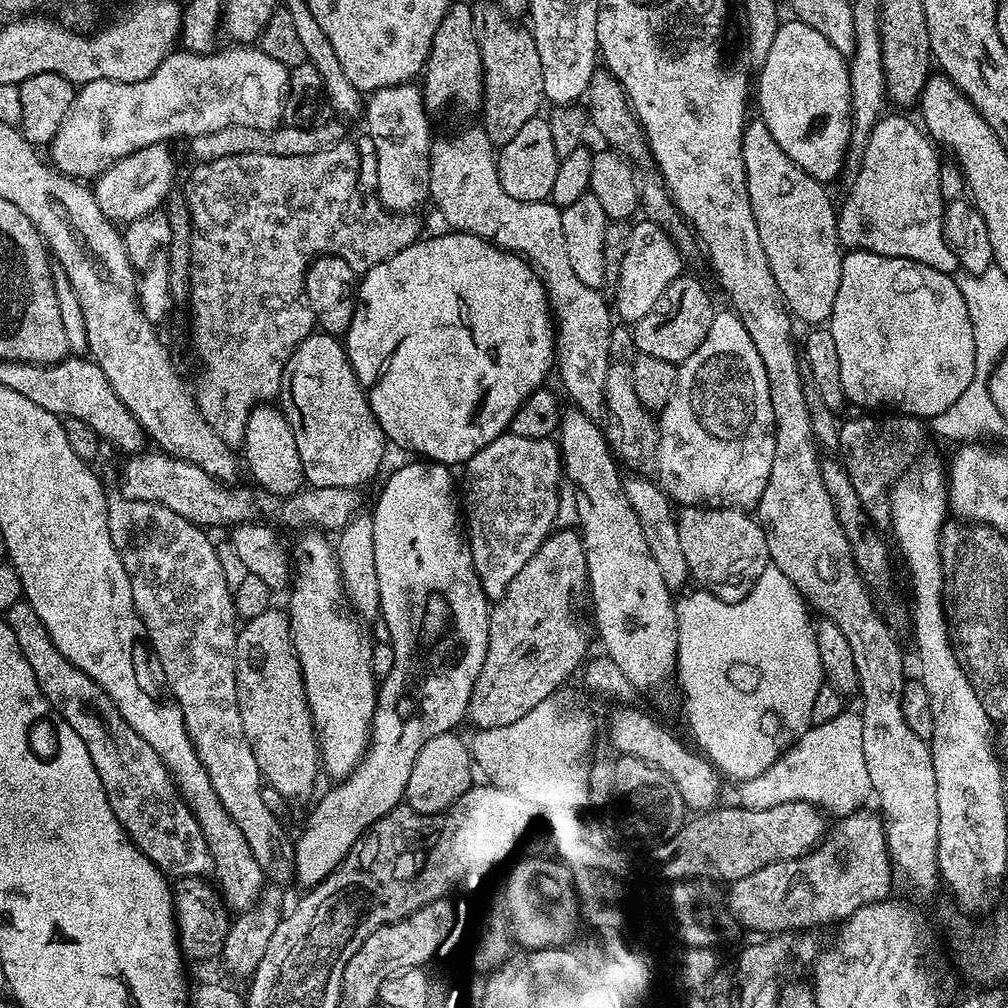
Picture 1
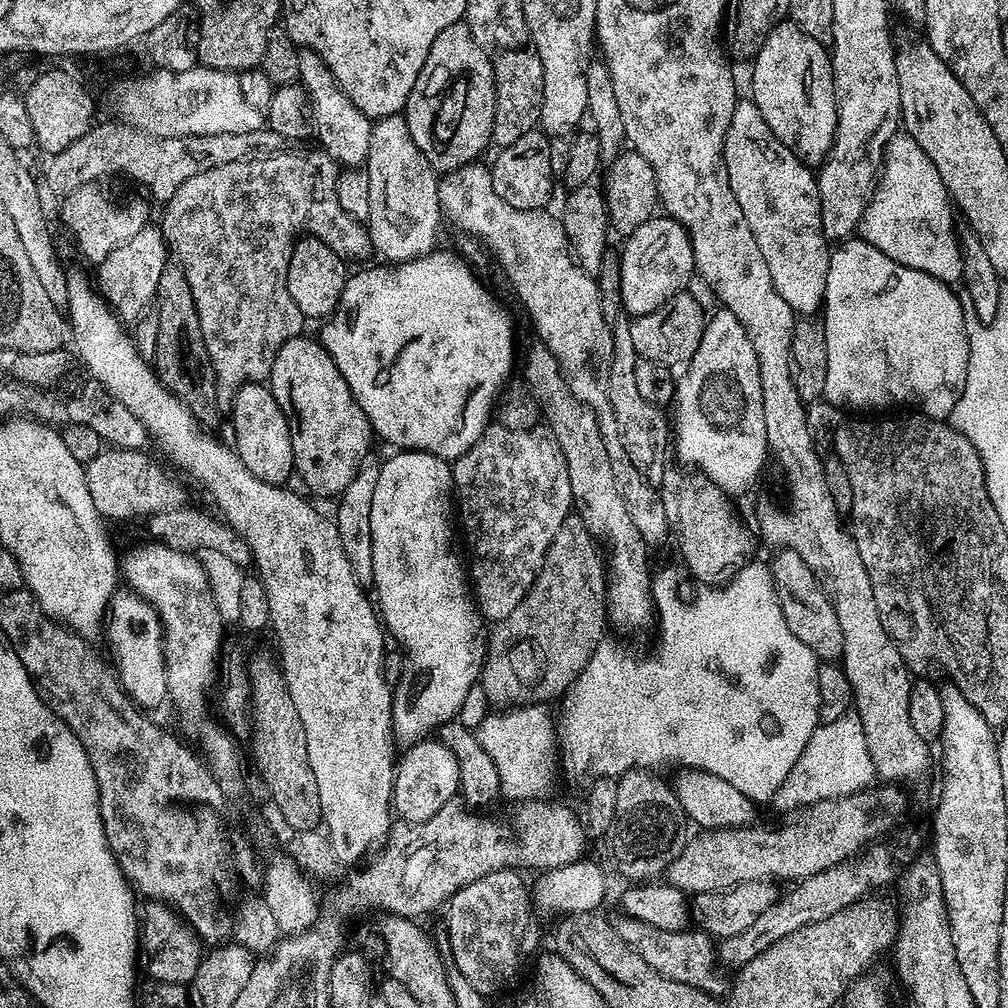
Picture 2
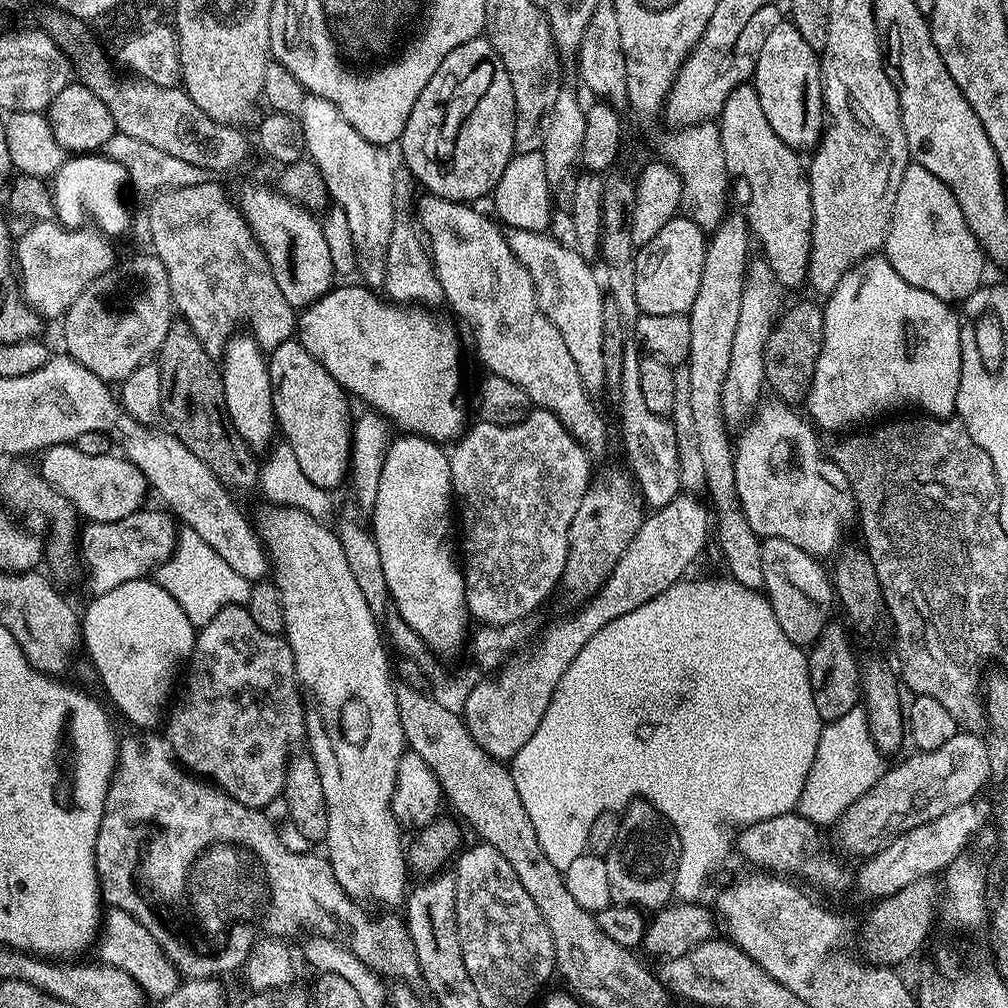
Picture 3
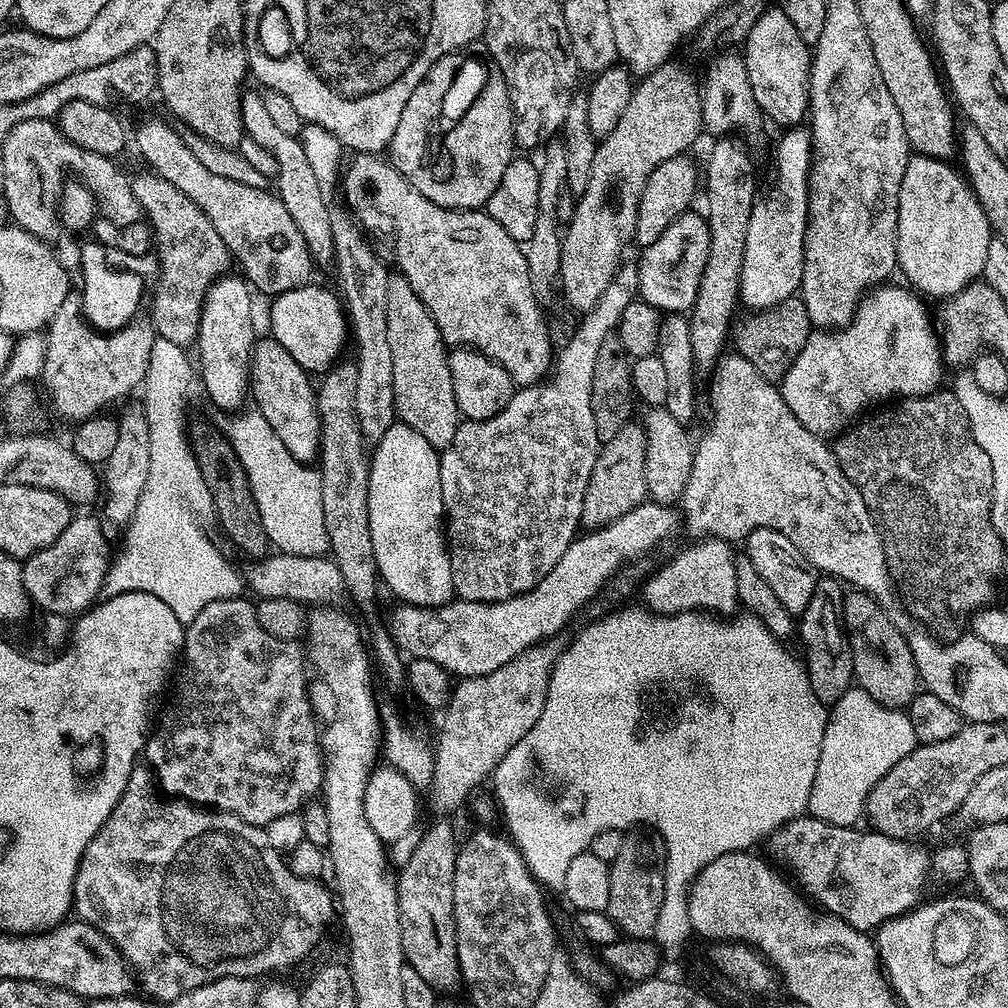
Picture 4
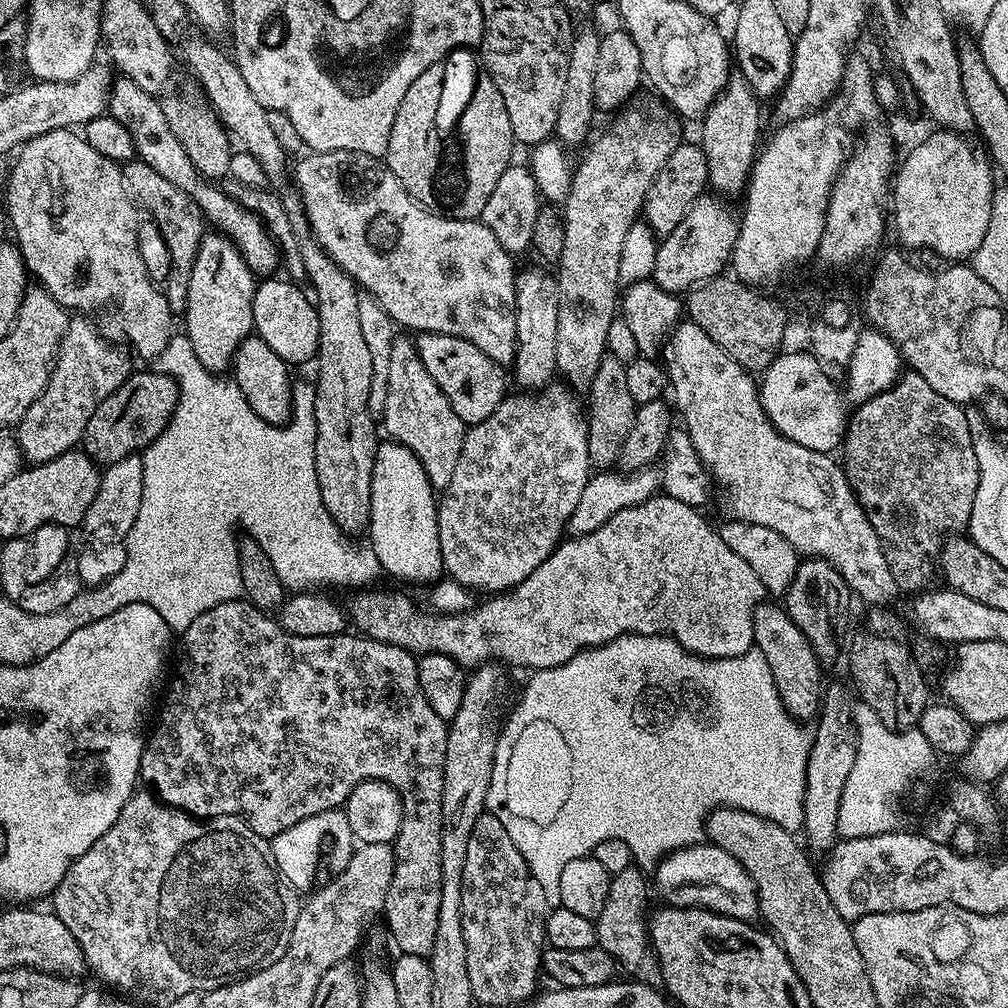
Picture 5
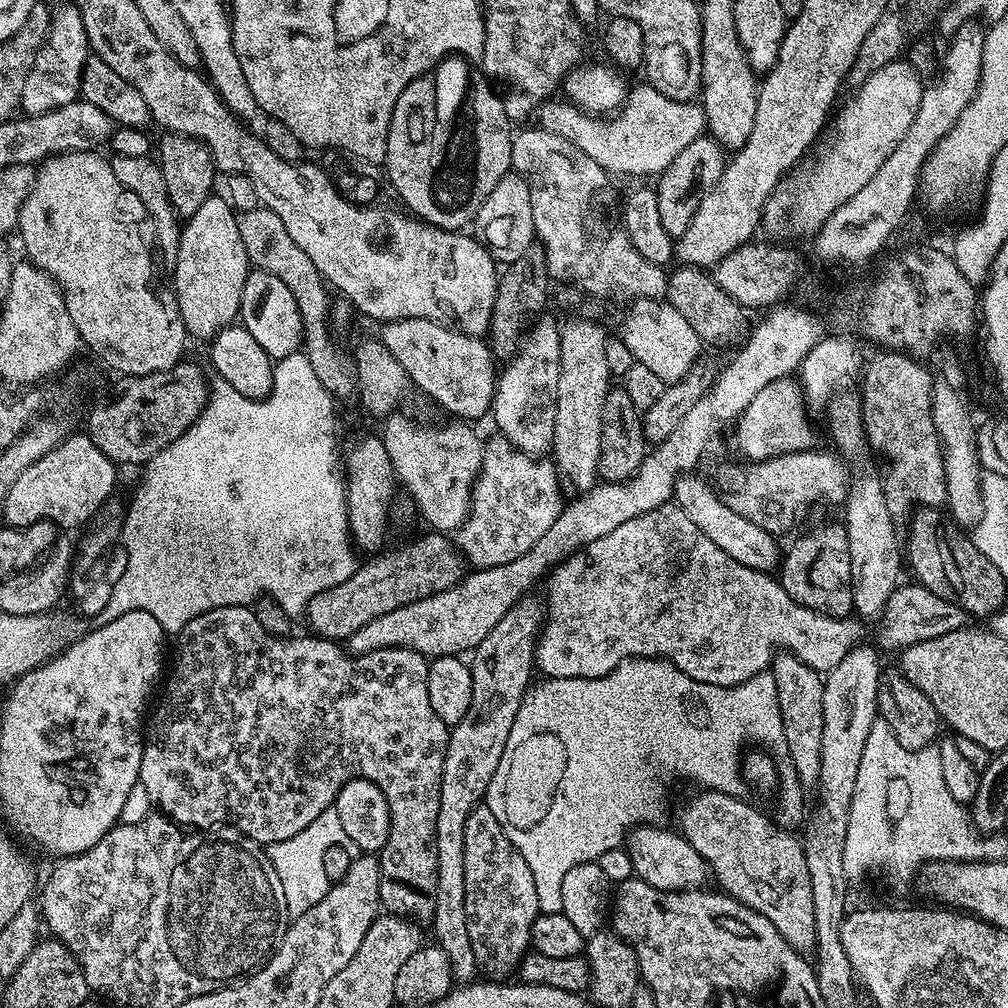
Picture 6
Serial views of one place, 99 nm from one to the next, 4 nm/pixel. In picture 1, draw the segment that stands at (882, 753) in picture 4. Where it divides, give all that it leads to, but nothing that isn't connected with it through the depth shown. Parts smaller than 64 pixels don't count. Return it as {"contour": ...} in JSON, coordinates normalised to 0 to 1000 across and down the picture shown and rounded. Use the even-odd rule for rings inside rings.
{"contour":[[[839,704],[831,708],[831,712],[823,712],[823,716],[803,721],[757,768],[737,775],[733,782],[733,797],[739,802],[767,802],[795,794],[822,807],[850,805],[856,799],[853,797],[865,786],[863,768],[859,768],[859,752],[855,752],[855,716],[852,709]]]}

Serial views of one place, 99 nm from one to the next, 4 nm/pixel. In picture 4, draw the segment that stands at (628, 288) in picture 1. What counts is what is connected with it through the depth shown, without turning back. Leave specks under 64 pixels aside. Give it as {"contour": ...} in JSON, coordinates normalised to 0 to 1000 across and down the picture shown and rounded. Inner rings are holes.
{"contour":[[[690,208],[676,212],[665,224],[653,240],[634,251],[633,280],[634,297],[642,300],[656,312],[686,311],[688,300],[692,296],[692,280],[696,280],[696,268],[700,268],[700,256],[704,252],[704,228],[702,219]]]}

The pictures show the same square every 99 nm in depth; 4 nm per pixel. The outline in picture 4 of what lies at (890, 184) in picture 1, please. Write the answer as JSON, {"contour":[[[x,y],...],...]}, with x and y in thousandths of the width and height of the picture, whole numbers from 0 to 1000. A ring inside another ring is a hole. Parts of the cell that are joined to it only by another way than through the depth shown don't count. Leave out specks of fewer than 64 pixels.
{"contour":[[[906,154],[899,165],[899,173],[895,173],[895,185],[891,188],[891,270],[918,295],[939,296],[950,292],[950,288],[959,282],[969,281],[975,275],[978,248],[982,248],[986,236],[983,222],[963,183],[942,164],[940,159]]]}

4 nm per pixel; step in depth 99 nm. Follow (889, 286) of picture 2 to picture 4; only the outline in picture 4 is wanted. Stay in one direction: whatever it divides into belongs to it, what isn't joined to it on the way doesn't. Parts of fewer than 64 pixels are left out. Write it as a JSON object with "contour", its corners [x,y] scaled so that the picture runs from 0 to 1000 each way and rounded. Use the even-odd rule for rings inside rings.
{"contour":[[[870,284],[864,287],[849,305],[847,315],[839,324],[807,328],[800,343],[796,343],[792,355],[788,355],[778,376],[773,378],[772,384],[780,403],[784,403],[788,415],[792,415],[792,419],[796,419],[804,431],[814,435],[828,434],[836,430],[850,414],[860,410],[864,401],[876,402],[890,395],[921,393],[934,384],[933,376],[937,373],[938,362],[923,306],[921,310],[920,304],[916,302],[918,299],[908,289],[900,285],[881,285]]]}

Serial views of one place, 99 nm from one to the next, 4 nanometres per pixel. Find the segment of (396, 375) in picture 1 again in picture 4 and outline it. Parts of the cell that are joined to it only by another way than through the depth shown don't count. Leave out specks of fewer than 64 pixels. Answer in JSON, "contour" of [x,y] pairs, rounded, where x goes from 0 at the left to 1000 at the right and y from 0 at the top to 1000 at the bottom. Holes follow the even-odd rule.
{"contour":[[[307,280],[298,286],[284,288],[269,299],[270,307],[266,310],[266,321],[270,324],[269,336],[275,337],[288,351],[288,355],[292,355],[292,359],[296,359],[296,363],[300,363],[308,371],[324,370],[338,356],[337,348],[340,347],[341,340],[344,337],[346,340],[347,337],[347,320],[343,307],[338,295],[330,290],[325,286],[316,286],[313,280]]]}

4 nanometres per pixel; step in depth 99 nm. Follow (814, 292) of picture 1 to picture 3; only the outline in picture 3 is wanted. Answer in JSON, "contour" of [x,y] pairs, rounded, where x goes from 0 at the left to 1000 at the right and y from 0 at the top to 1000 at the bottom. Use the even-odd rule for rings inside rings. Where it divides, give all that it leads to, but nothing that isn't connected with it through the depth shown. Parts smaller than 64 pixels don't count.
{"contour":[[[745,82],[733,83],[723,93],[712,122],[722,174],[735,175],[742,186],[742,225],[749,241],[751,238],[758,249],[755,251],[762,261],[762,270],[782,286],[797,283],[802,277],[806,243],[806,201],[799,160],[790,156],[791,148],[780,145],[768,133],[768,125],[760,121],[756,101]]]}

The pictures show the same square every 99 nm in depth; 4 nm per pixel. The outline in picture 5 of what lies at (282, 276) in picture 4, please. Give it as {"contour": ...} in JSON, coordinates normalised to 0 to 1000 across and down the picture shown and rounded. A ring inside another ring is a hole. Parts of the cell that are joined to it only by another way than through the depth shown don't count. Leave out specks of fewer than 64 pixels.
{"contour":[[[126,77],[120,78],[107,92],[106,114],[117,117],[125,129],[133,137],[135,154],[145,165],[157,169],[165,181],[170,181],[172,185],[177,185],[188,197],[198,206],[199,211],[207,223],[213,229],[223,233],[234,247],[240,252],[244,264],[255,276],[266,276],[270,270],[280,262],[280,251],[273,238],[266,233],[262,219],[258,217],[249,207],[243,206],[237,199],[225,193],[221,186],[207,181],[198,174],[198,170],[188,161],[185,149],[181,149],[181,141],[173,137],[173,129],[165,121],[163,104],[154,94],[147,92],[140,85],[135,84]]]}

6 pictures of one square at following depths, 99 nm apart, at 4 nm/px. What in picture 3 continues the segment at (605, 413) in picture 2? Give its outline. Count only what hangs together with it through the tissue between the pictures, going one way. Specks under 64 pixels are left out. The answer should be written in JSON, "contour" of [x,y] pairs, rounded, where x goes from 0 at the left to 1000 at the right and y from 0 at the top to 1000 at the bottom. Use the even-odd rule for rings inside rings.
{"contour":[[[507,227],[503,231],[504,243],[523,266],[527,278],[531,281],[531,294],[535,307],[542,312],[546,319],[554,324],[558,337],[565,348],[565,355],[573,365],[578,383],[585,391],[602,384],[601,365],[597,354],[597,323],[599,322],[599,288],[592,278],[584,259],[564,243],[557,242],[545,231],[532,229],[514,229]]]}

